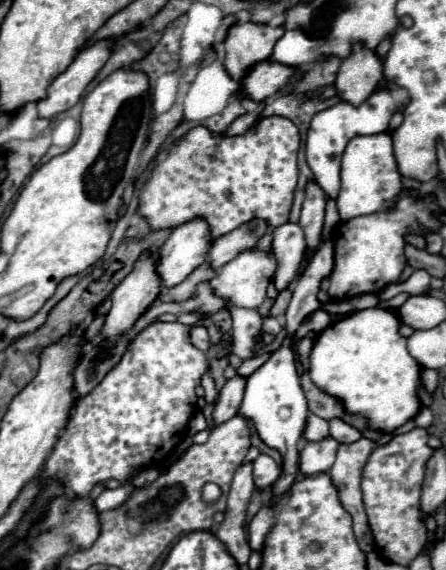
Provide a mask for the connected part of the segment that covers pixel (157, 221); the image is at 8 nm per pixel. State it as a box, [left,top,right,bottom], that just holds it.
[140,117,300,251]

